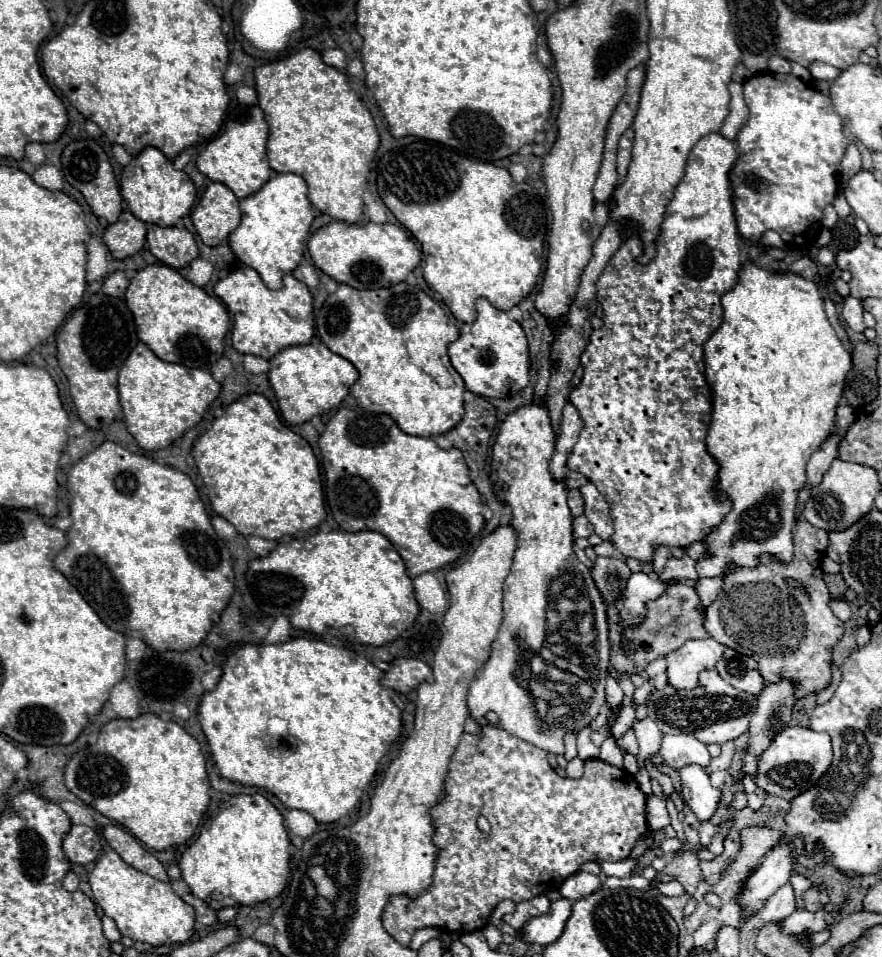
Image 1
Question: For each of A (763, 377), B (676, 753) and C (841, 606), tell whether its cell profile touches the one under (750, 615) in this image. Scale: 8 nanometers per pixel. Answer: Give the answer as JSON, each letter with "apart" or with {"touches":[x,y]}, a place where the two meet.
{"A":{"touches":[793,547]},"B":"apart","C":{"touches":[834,613]}}

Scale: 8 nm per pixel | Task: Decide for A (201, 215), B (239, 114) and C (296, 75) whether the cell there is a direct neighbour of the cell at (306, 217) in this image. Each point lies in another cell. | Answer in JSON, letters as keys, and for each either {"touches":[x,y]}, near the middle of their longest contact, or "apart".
{"A":{"touches":[239,222]},"B":{"touches":[258,189]},"C":{"touches":[305,183]}}

